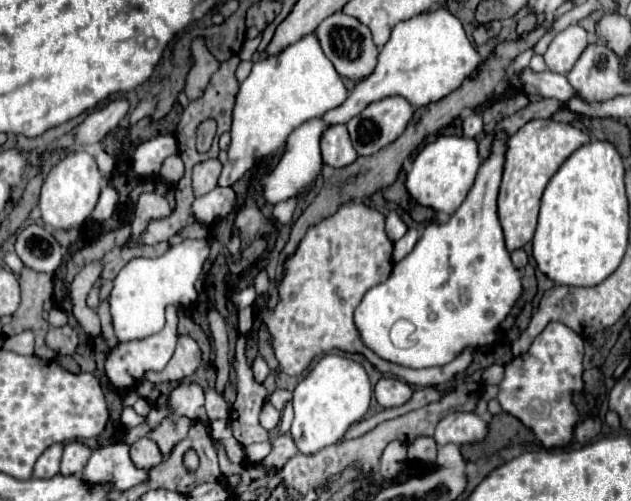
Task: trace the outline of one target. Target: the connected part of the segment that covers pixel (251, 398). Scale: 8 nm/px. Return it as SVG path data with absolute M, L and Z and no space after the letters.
M245 337L237 339L235 351L235 373L237 373L237 399L231 409L231 425L235 439L247 447L251 443L267 441L267 431L259 425L259 413L267 399L265 385L257 383L253 369L245 359Z

